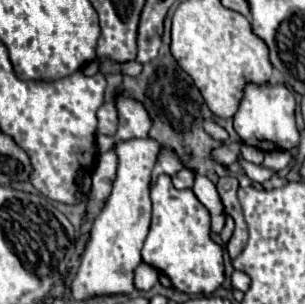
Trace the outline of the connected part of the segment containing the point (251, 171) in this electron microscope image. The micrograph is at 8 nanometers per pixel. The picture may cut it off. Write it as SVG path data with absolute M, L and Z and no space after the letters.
M240 158L240 162L242 162L242 168L246 170L248 178L250 178L250 180L254 180L254 182L258 182L258 184L266 182L268 178L272 178L272 176L276 174L274 170L268 170L268 168L264 168L264 166L256 166L256 164L250 164L250 162L246 162L246 160L242 160L242 158Z

